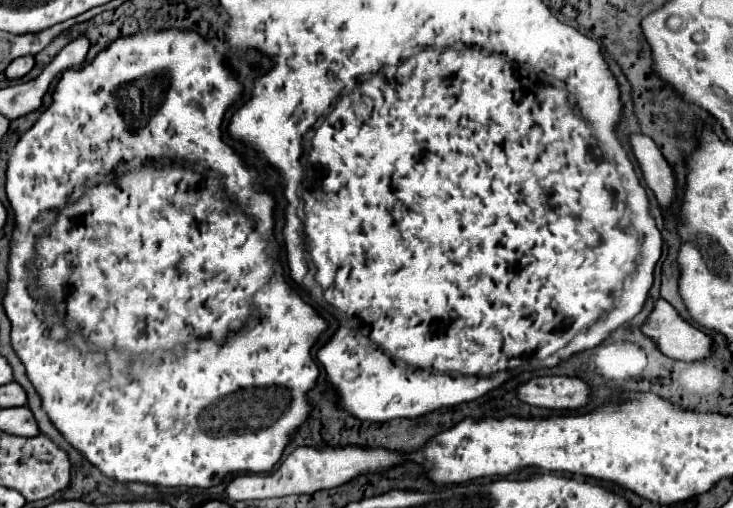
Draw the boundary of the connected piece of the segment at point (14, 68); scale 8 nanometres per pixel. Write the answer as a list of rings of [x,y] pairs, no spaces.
[[[22,56],[18,60],[14,60],[8,68],[6,68],[6,76],[8,78],[22,78],[26,76],[30,70],[34,68],[34,56]]]

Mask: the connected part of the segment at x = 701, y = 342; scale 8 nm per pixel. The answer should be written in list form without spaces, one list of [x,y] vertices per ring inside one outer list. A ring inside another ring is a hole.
[[[666,300],[656,302],[656,308],[642,326],[642,332],[654,338],[662,354],[674,360],[698,362],[714,354],[712,336],[688,324]]]

